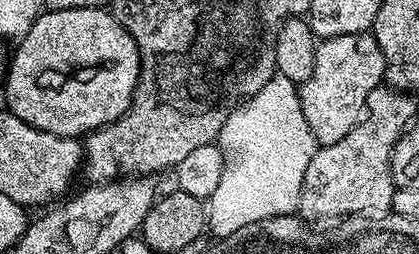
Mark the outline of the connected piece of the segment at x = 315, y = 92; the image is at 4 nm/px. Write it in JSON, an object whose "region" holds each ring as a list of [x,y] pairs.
{"region":[[[373,34],[337,35],[331,39],[323,39],[315,46],[314,64],[310,74],[302,80],[297,88],[298,103],[304,113],[304,121],[308,121],[308,129],[312,129],[315,144],[327,147],[336,145],[340,137],[348,137],[348,133],[364,114],[368,101],[368,93],[372,89],[383,86],[386,77],[386,62],[380,53],[380,45],[376,45]]]}

